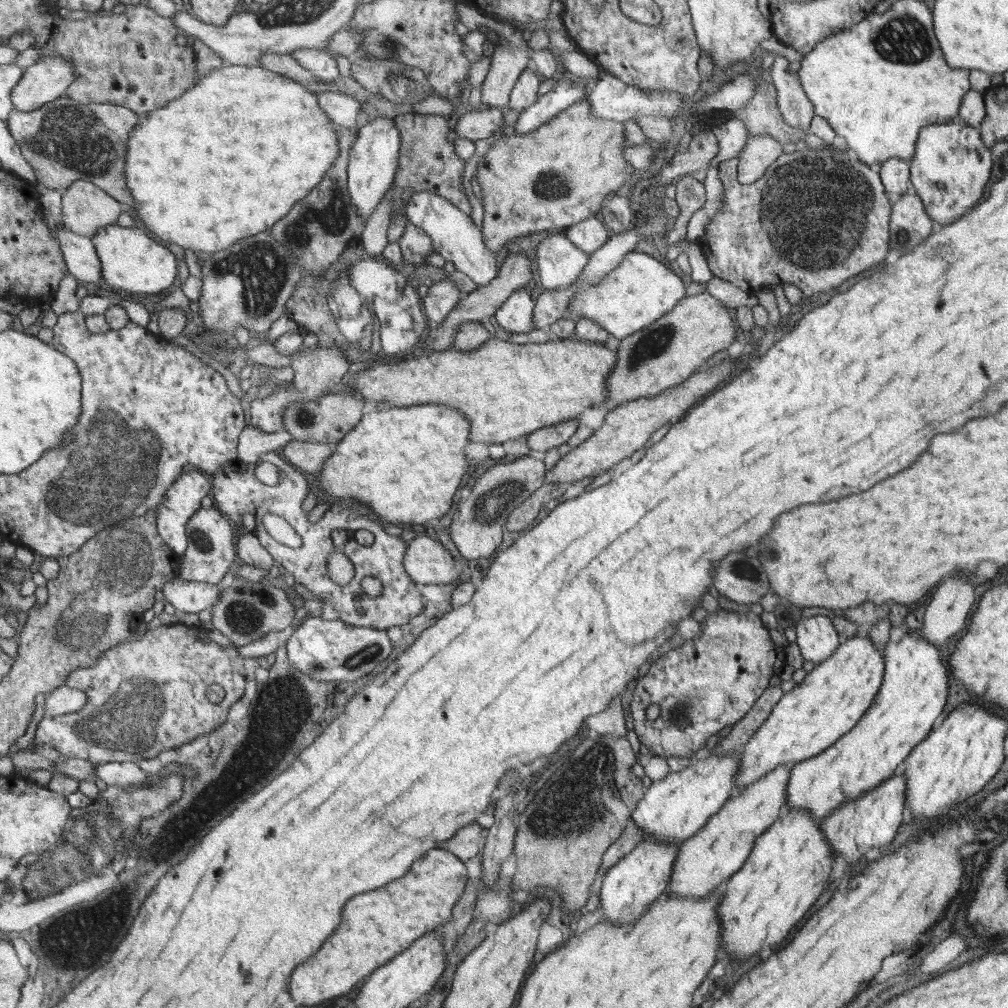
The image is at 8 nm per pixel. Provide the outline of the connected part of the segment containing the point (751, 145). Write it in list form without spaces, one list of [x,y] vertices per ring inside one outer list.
[[[771,135],[749,137],[739,155],[737,179],[747,185],[762,178],[767,168],[783,153],[782,147]]]

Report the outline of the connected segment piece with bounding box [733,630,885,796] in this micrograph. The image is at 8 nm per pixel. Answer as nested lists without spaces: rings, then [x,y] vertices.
[[[861,630],[857,636],[839,643],[834,654],[815,665],[802,682],[784,693],[774,705],[764,724],[752,734],[740,753],[740,771],[733,796],[778,766],[793,767],[811,756],[818,756],[859,722],[881,687],[885,669],[882,653],[866,633],[867,630]]]

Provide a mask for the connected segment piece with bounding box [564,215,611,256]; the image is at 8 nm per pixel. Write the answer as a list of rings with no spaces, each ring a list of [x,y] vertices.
[[[599,215],[591,216],[589,219],[584,219],[578,224],[567,227],[564,233],[578,246],[578,249],[589,256],[592,256],[611,235],[610,230],[603,224]]]

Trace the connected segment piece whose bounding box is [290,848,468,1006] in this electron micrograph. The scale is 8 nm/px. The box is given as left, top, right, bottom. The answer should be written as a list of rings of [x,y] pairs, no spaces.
[[[434,848],[418,860],[414,872],[408,872],[402,880],[354,896],[354,900],[346,904],[346,912],[342,912],[342,928],[330,936],[322,946],[322,952],[316,952],[316,956],[294,970],[294,976],[290,978],[290,994],[294,1000],[312,1006],[349,993],[354,984],[401,955],[414,941],[434,929],[440,930],[453,917],[452,909],[464,894],[467,880],[468,870],[459,857],[442,848]]]

